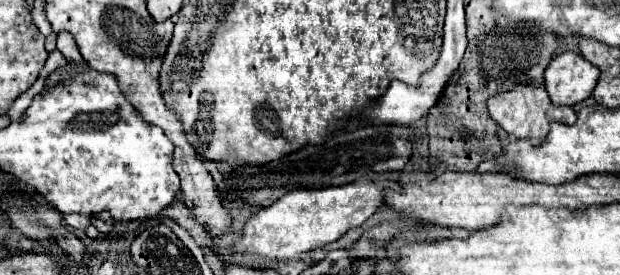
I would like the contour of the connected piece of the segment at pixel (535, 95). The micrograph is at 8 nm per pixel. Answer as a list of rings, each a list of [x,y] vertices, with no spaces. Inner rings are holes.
[[[517,86],[511,92],[497,94],[487,100],[487,112],[489,116],[511,136],[515,138],[529,138],[531,144],[541,144],[545,136],[549,134],[551,122],[561,124],[573,124],[577,120],[573,108],[569,106],[553,106],[545,88],[533,88],[533,86]]]

